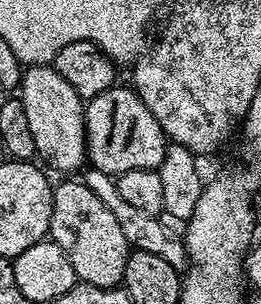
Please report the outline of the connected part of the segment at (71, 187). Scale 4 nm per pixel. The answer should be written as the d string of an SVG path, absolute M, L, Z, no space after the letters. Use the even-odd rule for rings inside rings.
M66 178L63 179L66 180L63 184L55 183L53 185L54 197L52 198L49 239L54 240L56 246L60 246L60 250L64 250L64 254L68 254L68 262L72 262L72 270L76 270L81 283L101 288L119 287L124 278L124 266L132 251L128 238L124 238L124 234L120 230L120 222L116 222L112 210L108 210L108 206L104 206L104 202L100 202L100 198L96 198L96 194L92 194L90 187L81 179L74 179L78 178Z

